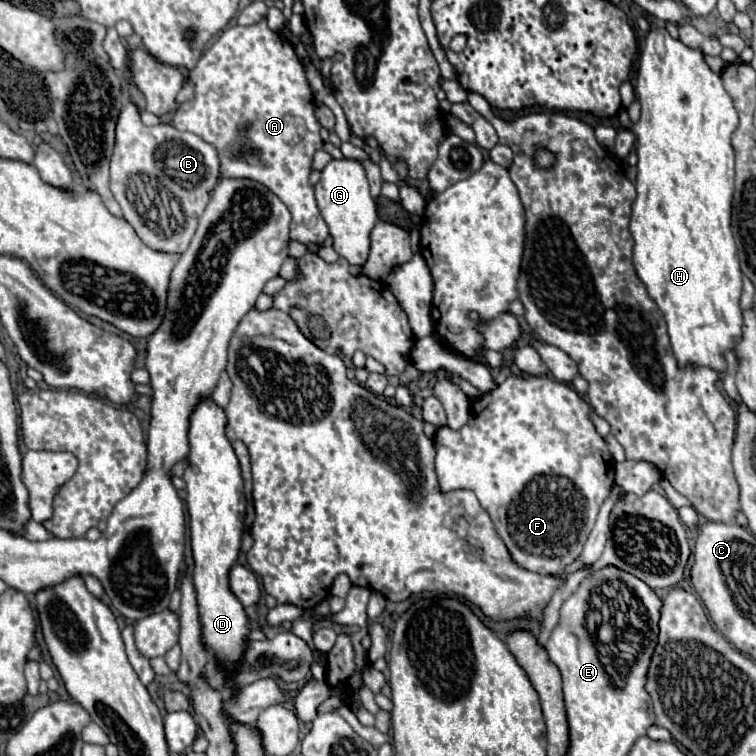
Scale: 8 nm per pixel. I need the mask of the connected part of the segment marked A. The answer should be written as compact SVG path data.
M266 20L224 30L222 36L198 60L198 66L190 72L190 78L196 84L196 98L178 108L174 114L174 128L194 132L204 142L210 142L218 150L220 174L224 178L248 178L272 190L292 214L290 240L322 246L328 238L328 226L316 206L310 174L312 158L324 142L320 138L320 124L314 116L314 96L312 90L308 90L310 84L296 52L292 60L292 50L292 44L278 32L270 30Z

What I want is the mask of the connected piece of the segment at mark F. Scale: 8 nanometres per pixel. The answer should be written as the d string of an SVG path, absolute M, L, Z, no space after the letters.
M510 376L470 406L470 420L460 430L442 426L434 438L436 474L444 492L468 488L494 520L512 558L526 570L558 574L574 562L592 530L598 510L614 484L612 456L588 418L590 406L574 388L546 376Z

